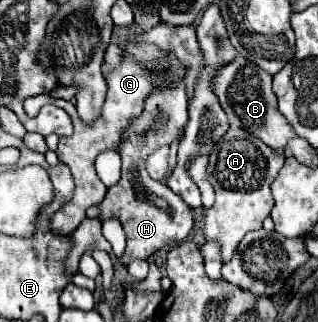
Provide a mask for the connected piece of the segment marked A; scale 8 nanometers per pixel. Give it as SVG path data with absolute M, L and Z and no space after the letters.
M230 128L228 134L216 144L212 160L206 168L208 180L216 192L214 206L206 212L206 240L214 240L220 244L222 262L230 262L238 250L240 240L252 232L262 228L262 220L270 216L272 210L272 194L270 184L280 172L286 156L284 152L276 152L274 148L266 146L262 140L244 132L244 128Z

